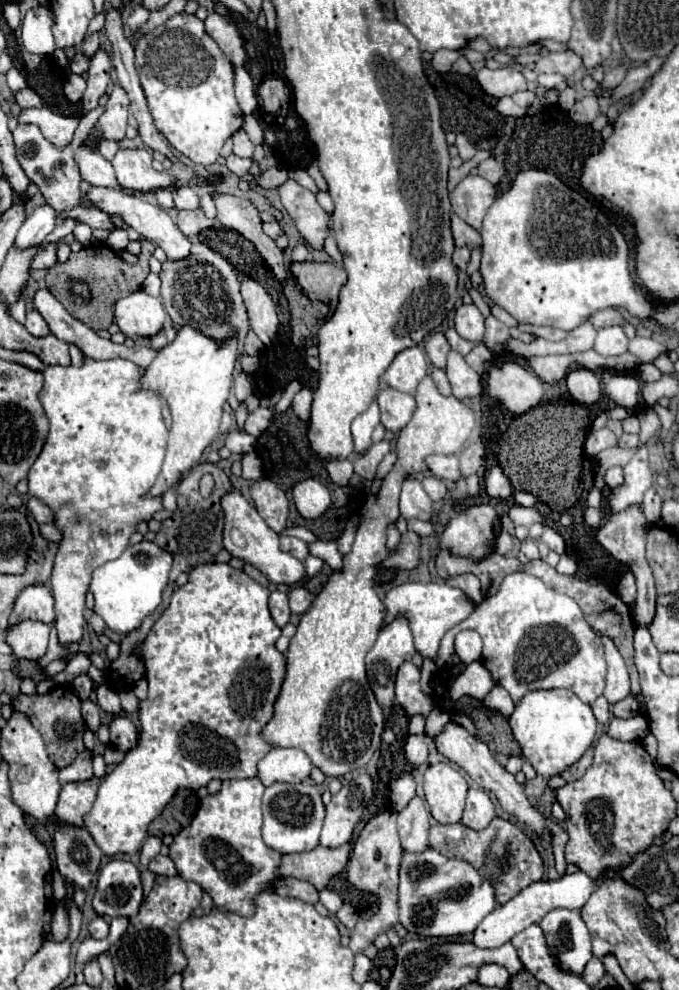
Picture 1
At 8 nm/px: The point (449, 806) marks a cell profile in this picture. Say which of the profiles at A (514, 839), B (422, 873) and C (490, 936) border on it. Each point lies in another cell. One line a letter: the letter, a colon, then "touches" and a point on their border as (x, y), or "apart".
A: touches (446, 824)
B: apart
C: apart

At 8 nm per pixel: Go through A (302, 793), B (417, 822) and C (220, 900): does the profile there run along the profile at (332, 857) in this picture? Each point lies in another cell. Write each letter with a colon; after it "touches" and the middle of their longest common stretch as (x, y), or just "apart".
A: touches (301, 852)
B: apart
C: touches (280, 866)

